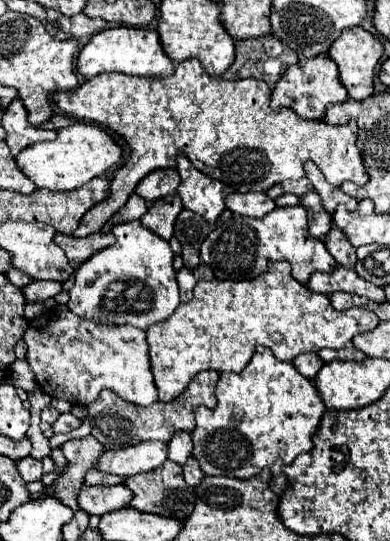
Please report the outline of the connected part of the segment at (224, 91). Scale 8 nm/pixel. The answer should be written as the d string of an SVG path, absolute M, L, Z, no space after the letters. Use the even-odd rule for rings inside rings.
M186 60L176 64L176 70L170 78L142 78L142 76L128 76L122 72L104 72L86 80L82 86L70 92L54 92L52 102L56 108L72 118L94 122L100 126L110 128L112 132L120 134L126 144L130 146L130 158L124 166L114 172L110 182L110 196L100 204L92 206L84 216L74 232L76 238L84 238L88 234L98 232L112 214L116 214L130 198L138 182L150 174L152 170L166 170L176 166L176 158L182 154L186 156L194 168L202 174L220 180L222 184L234 188L236 192L266 192L280 180L286 178L302 178L302 166L306 160L312 160L332 186L340 186L346 180L362 184L368 180L366 168L362 162L362 154L356 148L356 126L330 126L322 120L302 120L294 110L282 108L274 112L270 104L270 88L266 82L256 78L242 78L242 80L224 80L216 76L208 76L198 60Z

